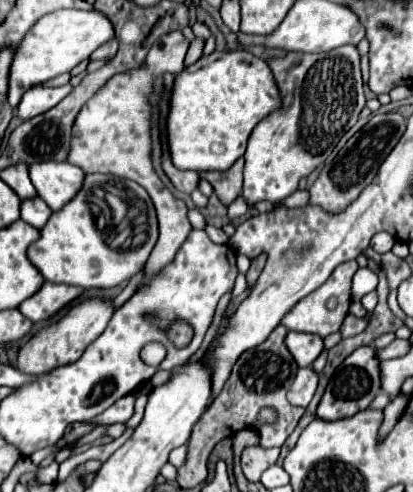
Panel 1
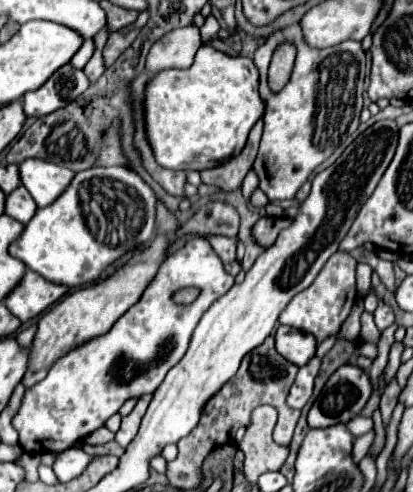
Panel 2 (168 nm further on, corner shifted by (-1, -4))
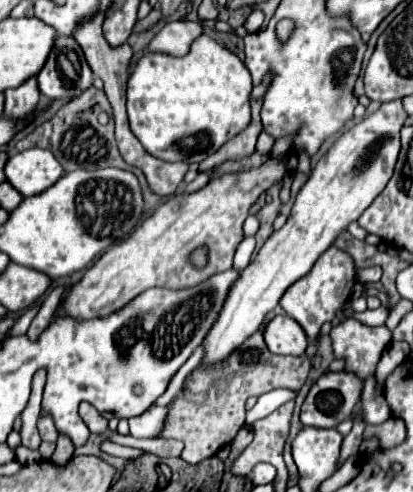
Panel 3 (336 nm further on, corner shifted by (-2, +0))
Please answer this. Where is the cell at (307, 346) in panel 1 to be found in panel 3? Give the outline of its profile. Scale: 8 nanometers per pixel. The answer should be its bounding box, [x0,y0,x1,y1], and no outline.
[263,316,309,356]

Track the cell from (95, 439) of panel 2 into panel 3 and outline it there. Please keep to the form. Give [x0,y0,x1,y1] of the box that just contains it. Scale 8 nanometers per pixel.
[79,402,107,434]

